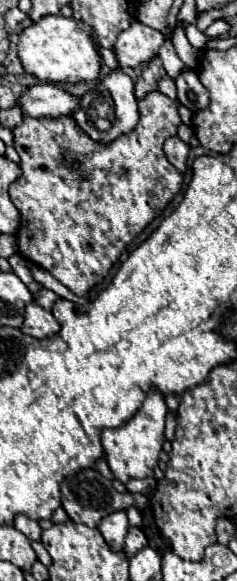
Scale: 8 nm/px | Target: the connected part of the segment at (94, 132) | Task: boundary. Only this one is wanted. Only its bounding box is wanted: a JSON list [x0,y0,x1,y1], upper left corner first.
[72,71,138,145]

